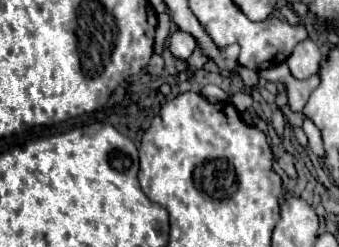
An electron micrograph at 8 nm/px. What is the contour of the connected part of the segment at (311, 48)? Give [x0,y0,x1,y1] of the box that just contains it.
[287,39,319,79]

